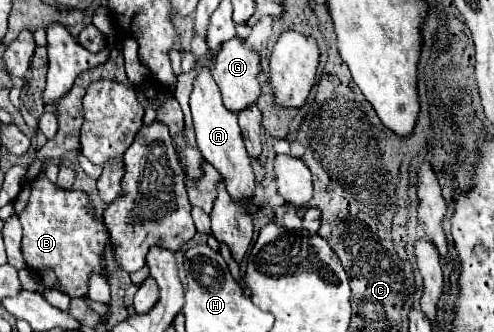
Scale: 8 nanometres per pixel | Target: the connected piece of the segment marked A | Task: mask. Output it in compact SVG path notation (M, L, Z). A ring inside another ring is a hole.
M193 33L191 39L191 53L195 55L195 83L193 83L193 91L191 91L191 99L189 99L189 107L191 107L191 115L193 115L193 127L195 127L195 137L197 137L197 147L203 155L205 161L209 161L225 179L227 191L231 197L243 197L245 205L249 203L251 195L253 195L253 187L255 187L255 175L251 171L249 165L249 155L245 151L243 145L243 137L237 125L237 115L229 113L229 109L225 109L223 101L221 101L221 93L217 83L213 81L209 67L203 63L207 57L207 43L205 37L201 37L199 33Z

